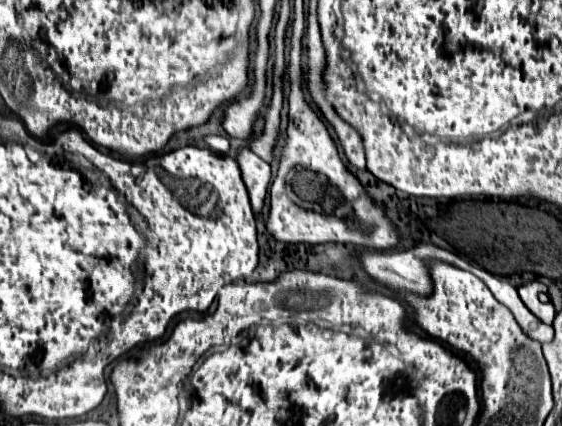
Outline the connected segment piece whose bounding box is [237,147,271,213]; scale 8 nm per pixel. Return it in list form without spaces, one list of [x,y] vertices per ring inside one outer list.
[[[241,149],[237,155],[237,163],[241,167],[243,173],[243,181],[247,185],[249,197],[251,197],[251,205],[253,211],[259,213],[265,205],[265,197],[267,197],[267,189],[269,189],[269,181],[271,181],[271,165],[267,161],[263,161],[261,157],[257,157],[251,149]]]

